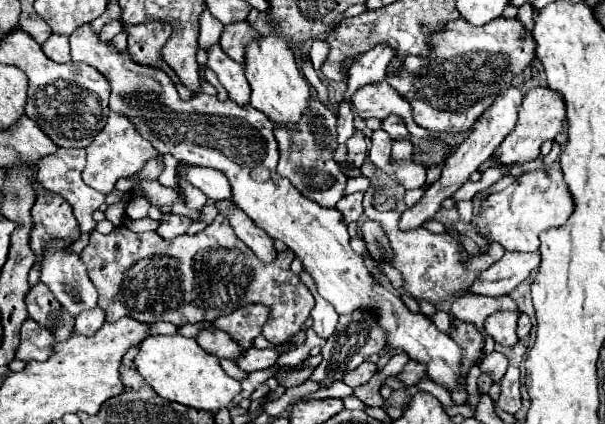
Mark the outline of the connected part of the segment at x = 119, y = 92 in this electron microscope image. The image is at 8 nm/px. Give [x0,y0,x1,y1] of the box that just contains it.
[69,25,461,389]

